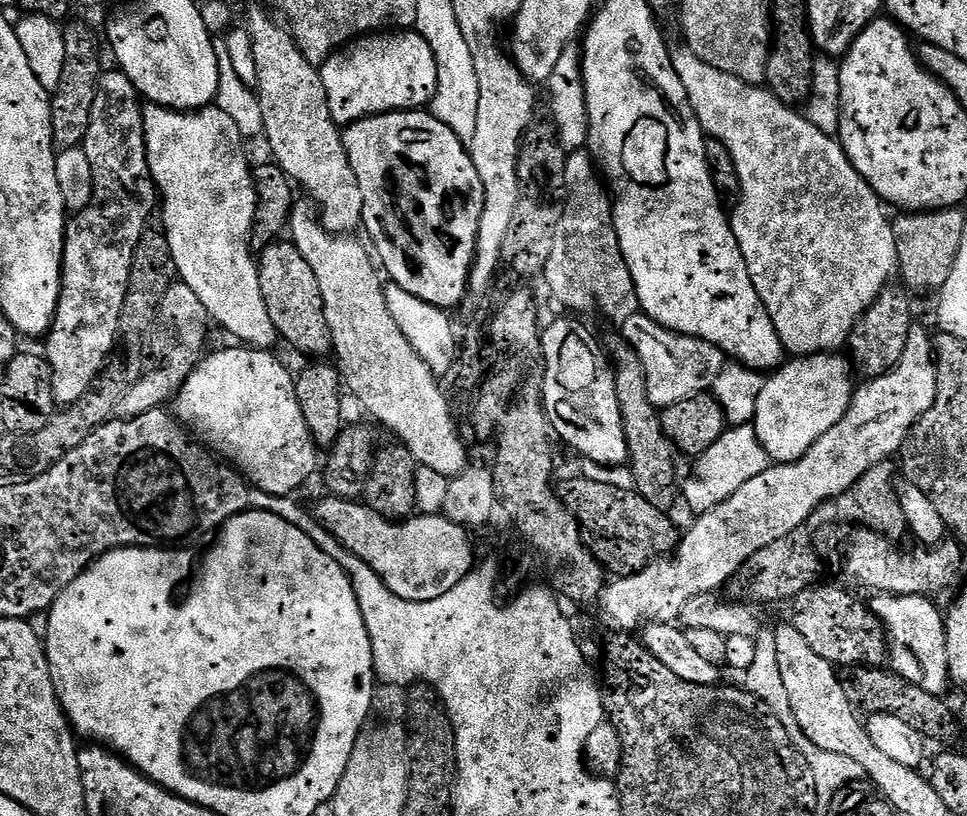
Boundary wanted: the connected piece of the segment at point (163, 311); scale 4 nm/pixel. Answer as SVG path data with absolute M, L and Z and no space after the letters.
M174 282L162 298L156 311L156 322L150 329L150 359L152 368L141 374L140 380L133 379L120 394L120 401L115 415L122 420L129 420L138 414L164 406L179 392L181 386L190 378L202 357L205 355L204 343L208 340L210 317L206 306L198 299L198 294L182 282Z

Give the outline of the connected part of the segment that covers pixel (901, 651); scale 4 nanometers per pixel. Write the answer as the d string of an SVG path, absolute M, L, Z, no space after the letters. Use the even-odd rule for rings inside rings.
M876 594L871 598L872 613L880 620L886 633L886 656L890 661L891 671L930 694L943 697L944 691L950 688L950 681L946 658L945 617L942 612L926 596Z

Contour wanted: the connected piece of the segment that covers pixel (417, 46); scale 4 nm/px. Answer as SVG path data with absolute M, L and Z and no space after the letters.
M384 30L379 34L361 36L332 53L319 65L322 86L330 106L332 121L337 126L347 126L368 116L383 116L386 112L420 110L431 105L438 86L438 66L434 62L434 50L415 30Z

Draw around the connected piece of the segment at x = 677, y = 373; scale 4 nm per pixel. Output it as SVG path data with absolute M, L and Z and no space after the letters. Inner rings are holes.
M643 314L626 318L622 335L642 360L642 370L646 372L646 394L650 394L650 402L658 410L694 398L699 392L708 392L726 363L724 353L710 342L671 332Z

